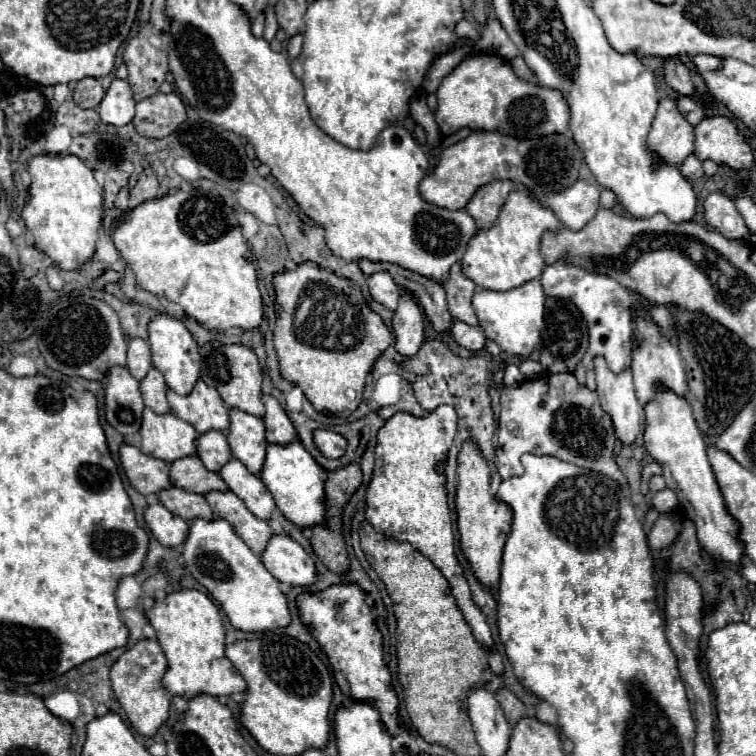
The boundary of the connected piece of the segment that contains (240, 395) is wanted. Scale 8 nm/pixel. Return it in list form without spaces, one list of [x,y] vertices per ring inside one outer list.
[[[209,342],[201,348],[201,356],[203,356],[201,380],[207,386],[215,388],[229,408],[239,408],[247,414],[263,418],[263,414],[265,414],[265,406],[261,402],[263,372],[261,372],[261,366],[259,366],[259,360],[257,360],[255,352],[241,346],[241,344],[223,346],[219,342]]]

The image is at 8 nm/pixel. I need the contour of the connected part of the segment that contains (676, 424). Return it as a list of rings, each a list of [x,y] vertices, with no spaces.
[[[659,386],[659,390],[655,390],[655,398],[647,402],[643,410],[645,448],[649,456],[661,464],[667,488],[671,488],[679,498],[679,508],[683,510],[683,514],[687,514],[687,518],[693,520],[701,548],[715,560],[739,564],[745,556],[745,546],[741,540],[737,540],[741,526],[727,512],[719,484],[707,460],[707,446],[703,434],[691,414],[691,404],[685,398],[679,398],[673,390],[663,390],[663,386]]]

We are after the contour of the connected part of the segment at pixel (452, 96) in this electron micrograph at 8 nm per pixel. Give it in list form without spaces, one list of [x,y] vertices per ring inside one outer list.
[[[479,54],[463,60],[437,90],[439,108],[435,120],[445,136],[459,128],[495,130],[511,138],[543,138],[547,134],[565,134],[569,124],[569,106],[561,92],[543,88],[535,82],[523,82],[499,56]]]

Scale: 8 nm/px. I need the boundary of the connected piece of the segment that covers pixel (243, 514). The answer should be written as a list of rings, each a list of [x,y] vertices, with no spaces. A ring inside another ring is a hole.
[[[209,492],[205,500],[213,508],[215,516],[231,522],[235,532],[251,546],[251,550],[255,550],[255,554],[263,554],[267,542],[275,534],[265,520],[253,516],[233,492]]]

